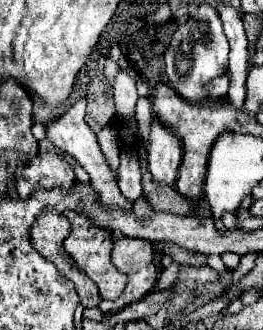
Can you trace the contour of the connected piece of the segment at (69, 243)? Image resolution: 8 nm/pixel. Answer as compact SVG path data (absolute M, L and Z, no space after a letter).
M65 212L67 220L71 222L71 234L65 238L65 250L71 254L71 258L77 262L81 270L85 270L91 280L99 286L99 294L105 300L115 300L121 296L127 276L119 272L113 262L111 262L111 250L113 250L113 234L107 232L105 228L93 224L91 218L83 216L83 212Z

